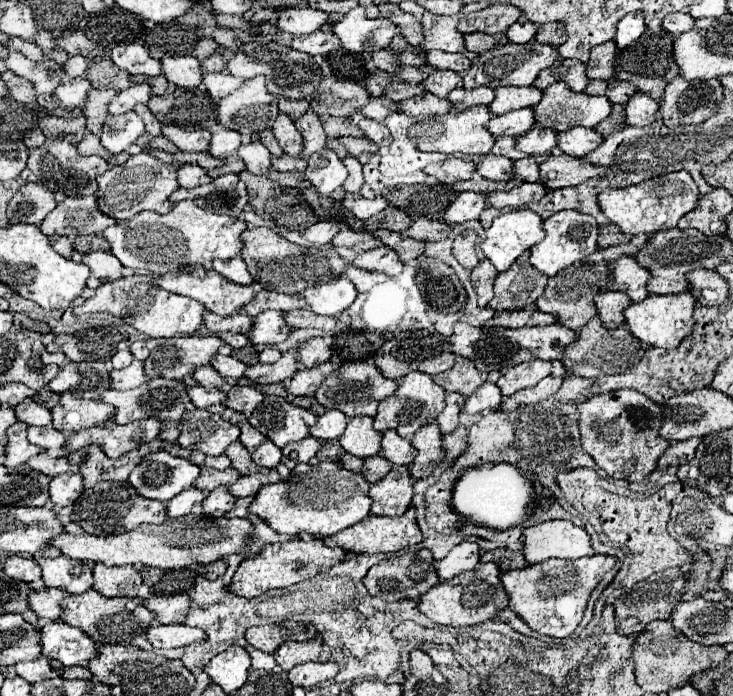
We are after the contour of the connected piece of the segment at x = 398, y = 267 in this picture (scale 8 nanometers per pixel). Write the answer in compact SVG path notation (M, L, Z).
M378 246L374 250L358 254L354 258L352 266L360 268L360 270L368 270L368 272L382 272L388 276L400 274L404 268L404 264L398 260L398 254L386 246Z

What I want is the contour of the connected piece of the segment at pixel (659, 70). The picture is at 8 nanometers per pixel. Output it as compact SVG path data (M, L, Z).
M646 30L644 36L640 36L640 40L636 40L632 46L618 50L616 52L616 60L614 60L614 78L630 82L636 86L638 92L652 96L654 100L660 100L664 94L664 86L676 78L680 72L676 68L676 62L672 58L672 42L674 36L670 36L664 30Z

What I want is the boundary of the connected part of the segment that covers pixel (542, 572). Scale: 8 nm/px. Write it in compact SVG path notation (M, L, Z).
M586 556L576 560L552 558L522 570L510 570L500 576L500 582L510 598L508 608L514 610L534 632L548 634L552 638L566 638L578 628L590 592L614 564L614 556Z

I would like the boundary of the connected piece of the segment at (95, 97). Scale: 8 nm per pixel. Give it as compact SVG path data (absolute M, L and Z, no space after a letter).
M90 90L86 100L84 100L84 106L82 106L82 112L86 116L86 130L92 132L92 134L98 134L102 130L102 124L108 116L108 102L116 96L114 90Z

